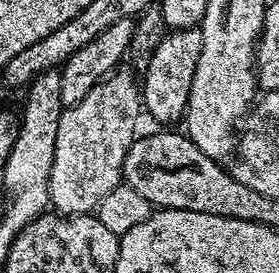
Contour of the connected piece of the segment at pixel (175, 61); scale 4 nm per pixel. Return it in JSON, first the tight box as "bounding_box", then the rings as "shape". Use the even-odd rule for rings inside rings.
{"bounding_box":[140,29,201,125],"shape":[[[198,29],[171,30],[156,47],[148,69],[140,79],[140,94],[145,114],[150,114],[158,125],[174,125],[183,118],[188,105],[189,89],[199,60],[201,33]]]}

